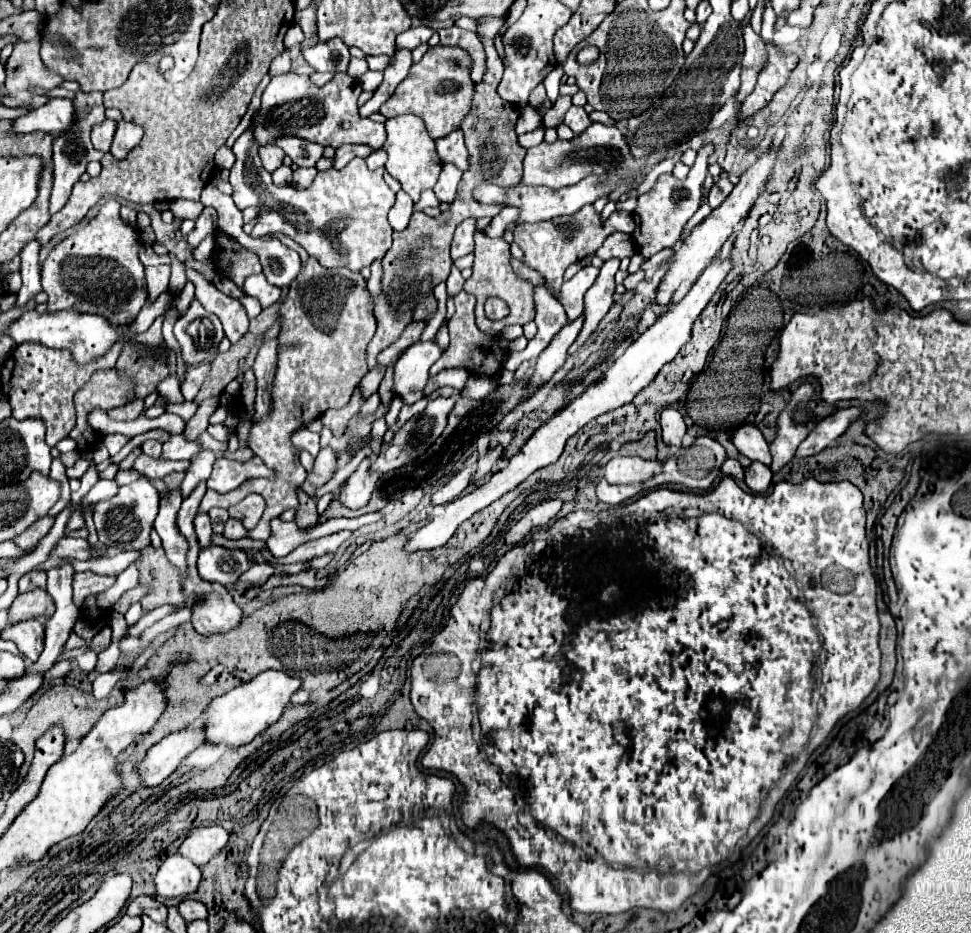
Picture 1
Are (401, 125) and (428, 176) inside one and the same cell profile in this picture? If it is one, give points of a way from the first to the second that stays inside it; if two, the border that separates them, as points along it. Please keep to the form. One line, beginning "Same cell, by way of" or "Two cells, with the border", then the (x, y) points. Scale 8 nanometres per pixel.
Same cell, by way of (412, 152)

